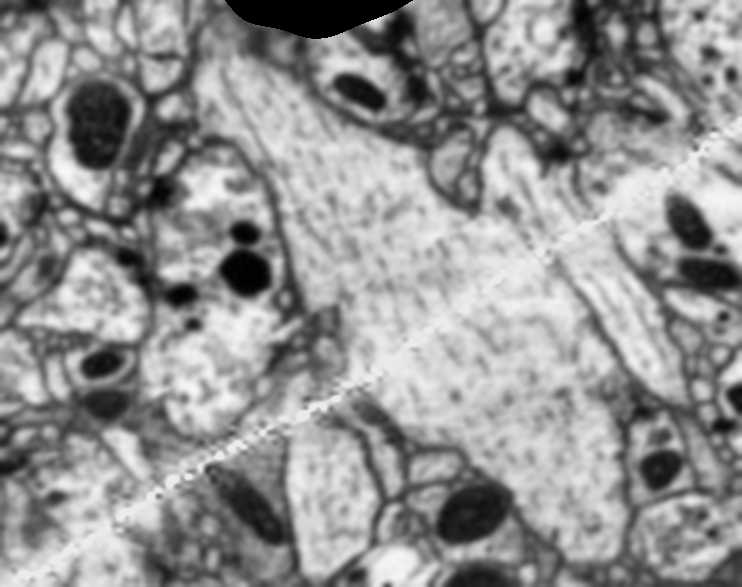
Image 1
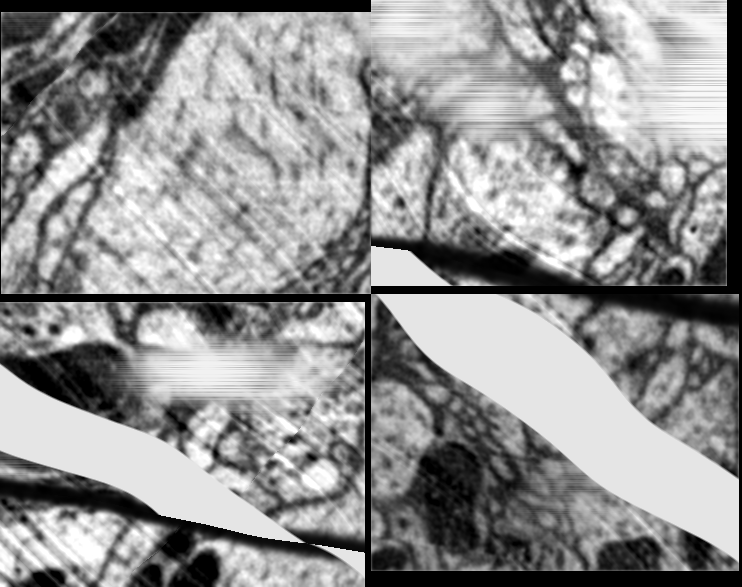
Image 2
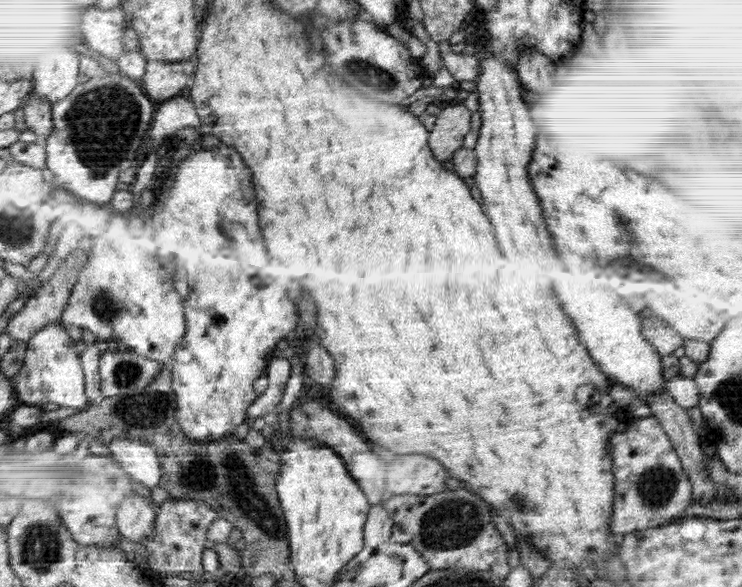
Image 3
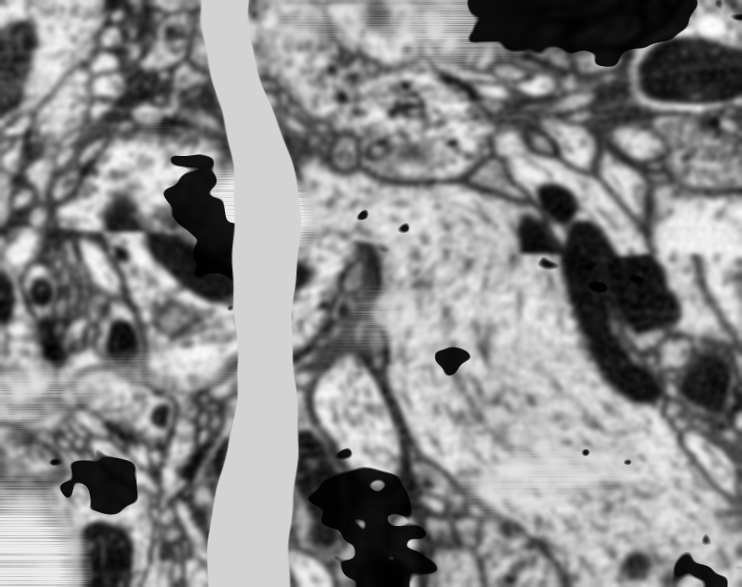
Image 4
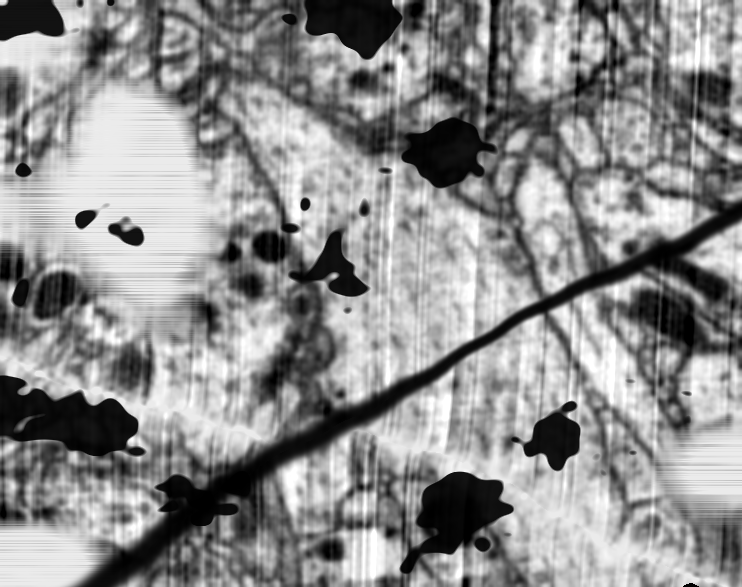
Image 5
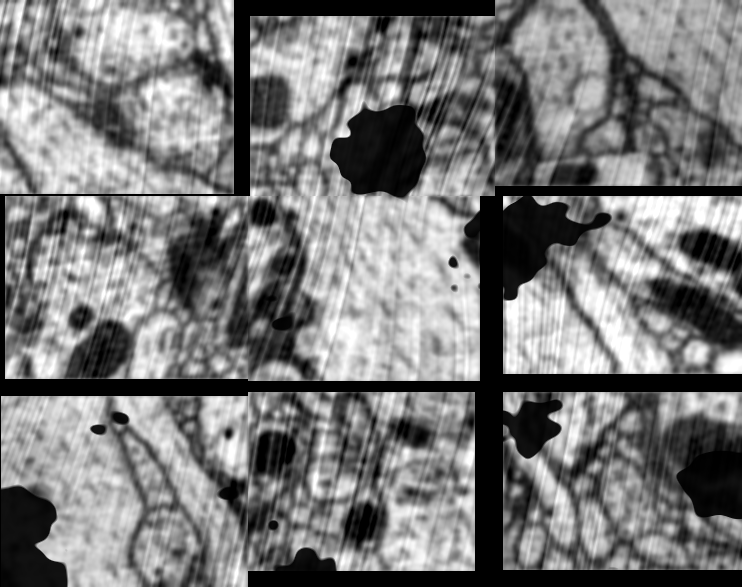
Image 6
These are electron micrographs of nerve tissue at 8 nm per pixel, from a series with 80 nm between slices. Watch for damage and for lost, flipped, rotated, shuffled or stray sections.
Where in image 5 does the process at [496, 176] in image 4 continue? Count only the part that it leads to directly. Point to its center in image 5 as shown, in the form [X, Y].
[478, 186]

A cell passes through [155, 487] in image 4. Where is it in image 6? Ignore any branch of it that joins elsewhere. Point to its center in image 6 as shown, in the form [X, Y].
[98, 213]

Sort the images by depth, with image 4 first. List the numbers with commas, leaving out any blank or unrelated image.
4, 2, 6, 5, 1, 3

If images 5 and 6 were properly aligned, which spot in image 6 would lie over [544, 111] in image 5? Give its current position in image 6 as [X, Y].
[560, 480]

